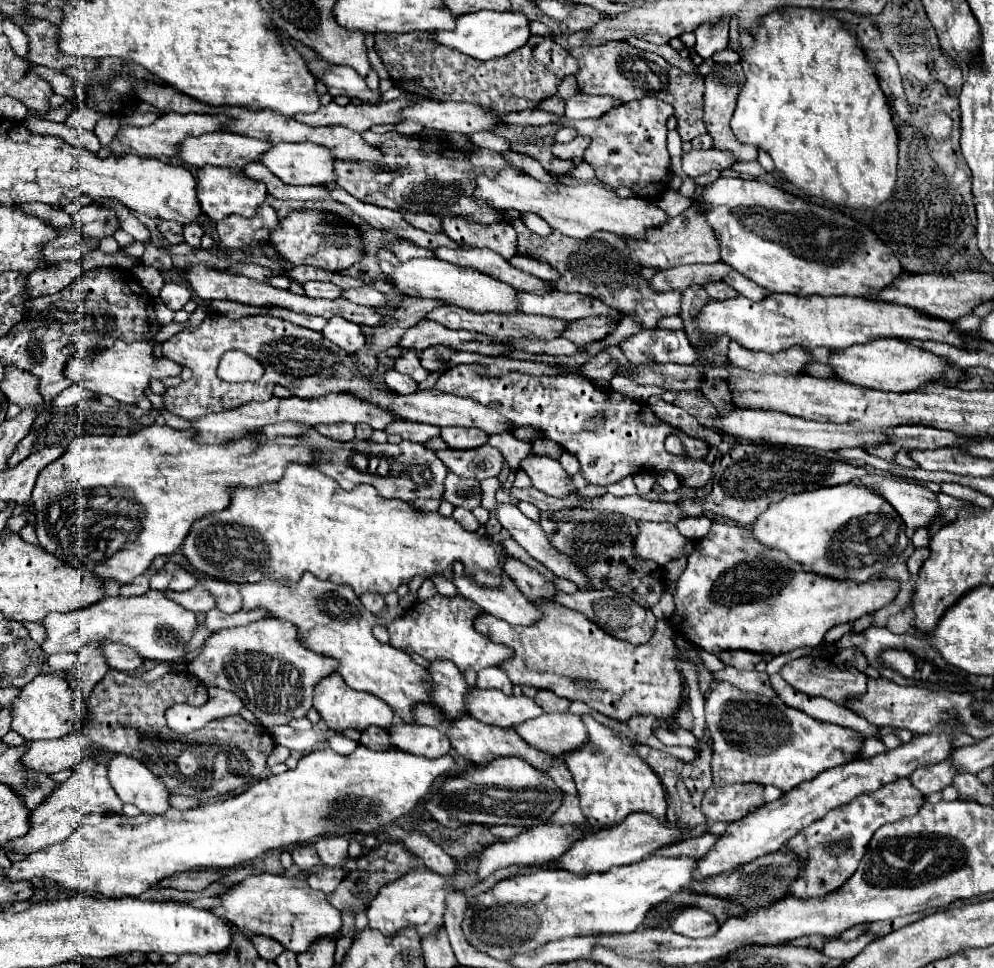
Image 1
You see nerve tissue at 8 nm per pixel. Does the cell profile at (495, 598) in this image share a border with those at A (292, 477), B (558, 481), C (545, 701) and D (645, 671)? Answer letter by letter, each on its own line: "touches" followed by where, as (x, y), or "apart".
A: touches (472, 579)
B: apart
C: apart
D: touches (518, 625)

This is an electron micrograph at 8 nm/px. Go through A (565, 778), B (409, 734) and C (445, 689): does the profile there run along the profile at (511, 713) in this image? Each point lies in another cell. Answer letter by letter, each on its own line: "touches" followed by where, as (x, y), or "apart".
A: apart
B: apart
C: touches (466, 702)

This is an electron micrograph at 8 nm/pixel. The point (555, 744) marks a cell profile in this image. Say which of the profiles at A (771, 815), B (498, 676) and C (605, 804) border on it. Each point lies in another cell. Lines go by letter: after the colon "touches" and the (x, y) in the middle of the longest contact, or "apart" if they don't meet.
A: apart
B: apart
C: touches (588, 738)

